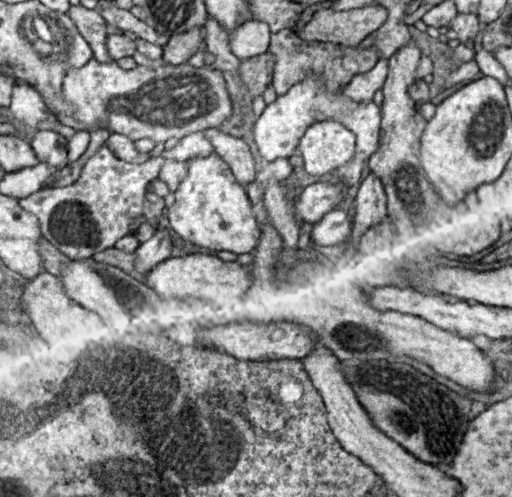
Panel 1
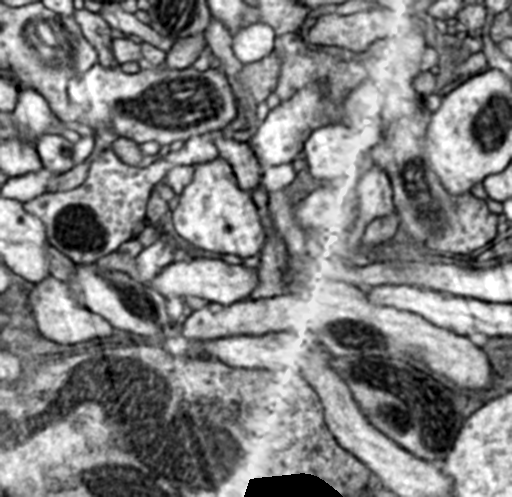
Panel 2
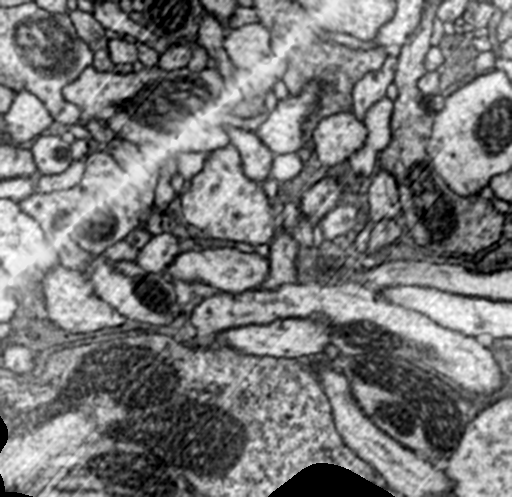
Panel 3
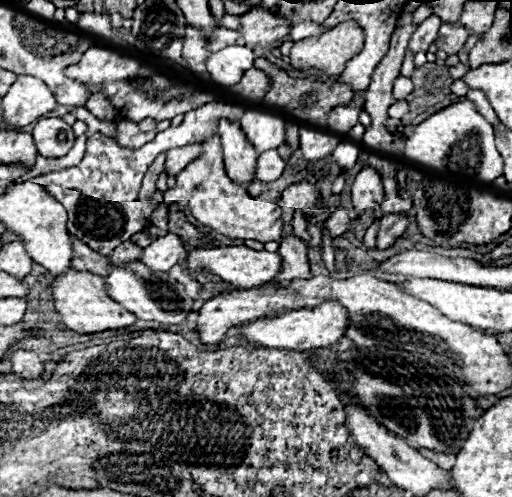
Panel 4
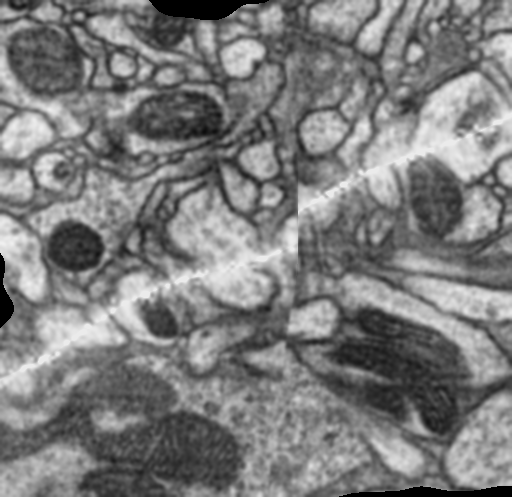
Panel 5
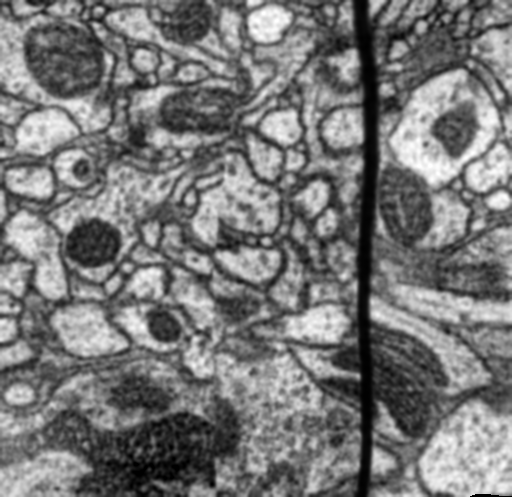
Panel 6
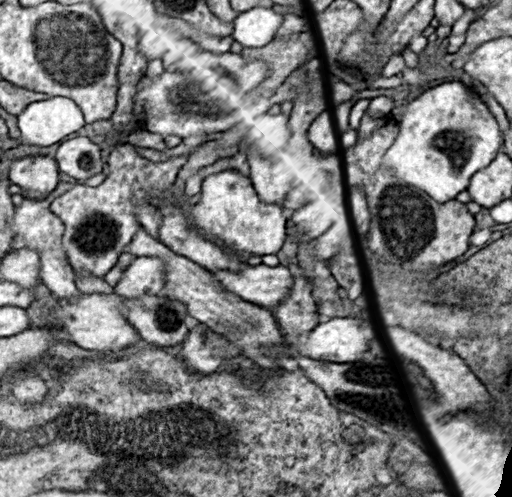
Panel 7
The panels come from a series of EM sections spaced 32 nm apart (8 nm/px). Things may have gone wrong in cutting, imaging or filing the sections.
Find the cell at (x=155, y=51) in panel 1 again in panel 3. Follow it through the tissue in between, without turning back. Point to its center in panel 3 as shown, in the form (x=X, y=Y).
(x=148, y=56)

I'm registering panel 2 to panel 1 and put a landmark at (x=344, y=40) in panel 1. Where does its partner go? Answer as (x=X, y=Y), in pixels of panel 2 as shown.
(x=349, y=44)

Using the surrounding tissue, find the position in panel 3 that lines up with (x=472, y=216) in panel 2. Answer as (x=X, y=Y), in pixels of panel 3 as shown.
(x=478, y=216)

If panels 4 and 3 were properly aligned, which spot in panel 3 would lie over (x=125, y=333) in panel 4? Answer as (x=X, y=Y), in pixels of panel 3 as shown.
(x=118, y=335)

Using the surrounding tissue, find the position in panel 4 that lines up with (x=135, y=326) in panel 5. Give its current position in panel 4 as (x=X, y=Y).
(x=145, y=306)

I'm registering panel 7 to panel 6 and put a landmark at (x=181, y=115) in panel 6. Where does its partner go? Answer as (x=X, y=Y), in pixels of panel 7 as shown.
(x=184, y=103)

